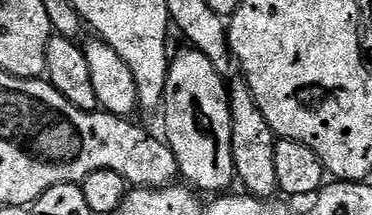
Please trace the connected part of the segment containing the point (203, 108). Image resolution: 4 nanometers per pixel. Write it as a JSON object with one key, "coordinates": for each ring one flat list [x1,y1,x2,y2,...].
{"coordinates":[[195,50,187,51,180,52,177,56,175,53,168,65,168,81,162,105,162,113,164,112,162,136,178,162,179,175,185,176,189,180,185,181,193,189,199,190,201,193,224,194,231,189,228,187,236,180,236,167,232,153,232,115,228,105,229,89,226,87,225,79,218,74,210,60,206,58,206,54]]}

